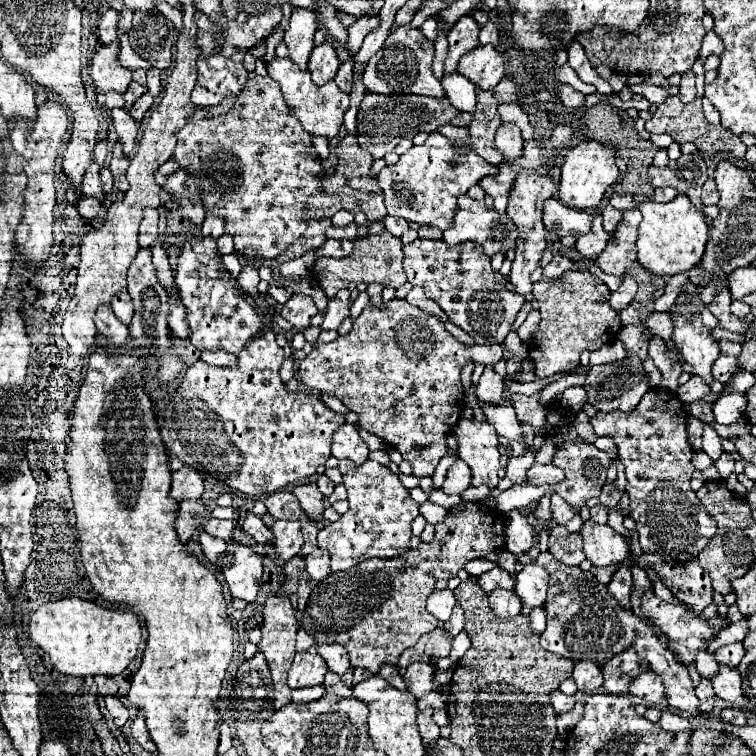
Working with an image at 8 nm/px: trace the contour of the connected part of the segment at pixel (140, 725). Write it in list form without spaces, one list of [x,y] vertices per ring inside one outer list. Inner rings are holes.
[[[138,716],[138,718],[132,722],[130,730],[132,730],[134,740],[136,740],[144,750],[156,752],[156,746],[152,744],[152,740],[150,740],[150,736],[148,736],[148,730],[146,730],[146,724],[144,724],[144,718],[142,718],[142,716]],[[134,726],[136,726],[136,728],[134,728]]]

